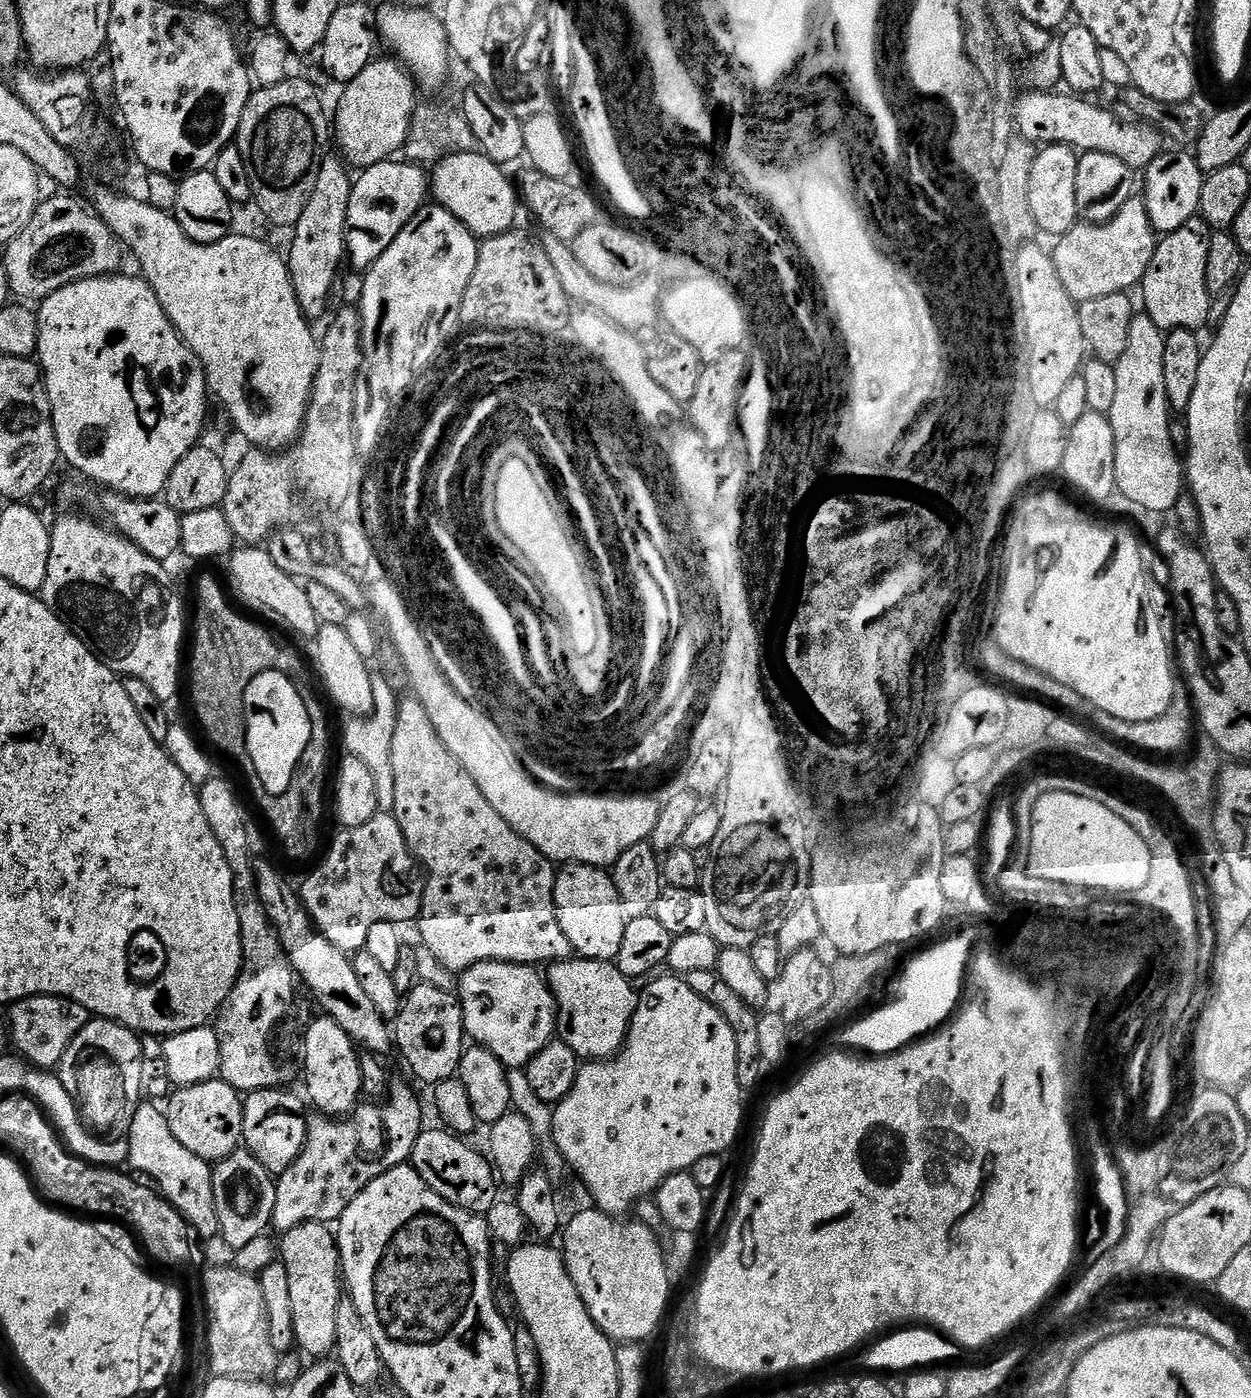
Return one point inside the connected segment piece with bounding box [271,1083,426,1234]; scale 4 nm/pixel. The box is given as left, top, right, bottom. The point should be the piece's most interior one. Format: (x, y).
(341, 1156)

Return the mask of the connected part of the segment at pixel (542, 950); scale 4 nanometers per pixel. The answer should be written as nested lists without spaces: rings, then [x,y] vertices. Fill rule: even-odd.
[[[415,698],[401,699],[396,709],[396,725],[394,726],[394,746],[390,750],[390,762],[394,766],[394,810],[391,815],[395,816],[398,826],[402,826],[402,834],[410,846],[413,856],[420,862],[421,869],[426,873],[426,887],[424,889],[424,901],[422,910],[418,917],[420,924],[419,943],[429,949],[434,954],[437,961],[449,971],[459,974],[464,972],[470,966],[478,962],[506,962],[507,964],[527,964],[529,966],[547,966],[555,964],[558,960],[571,960],[574,953],[570,946],[570,938],[562,934],[562,926],[558,926],[558,914],[554,906],[554,886],[556,885],[557,869],[553,861],[544,856],[526,838],[522,838],[507,822],[482,798],[482,790],[474,786],[474,778],[466,774],[462,766],[442,746],[434,726],[430,726],[430,718],[426,718],[426,710],[422,702]]]

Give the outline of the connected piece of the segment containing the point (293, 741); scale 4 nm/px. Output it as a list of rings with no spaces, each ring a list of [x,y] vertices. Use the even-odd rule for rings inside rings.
[[[257,672],[244,695],[244,729],[248,753],[258,770],[259,787],[269,796],[283,796],[293,787],[292,779],[298,762],[314,734],[314,725],[308,713],[308,701],[305,693],[296,689],[297,681],[284,672]]]

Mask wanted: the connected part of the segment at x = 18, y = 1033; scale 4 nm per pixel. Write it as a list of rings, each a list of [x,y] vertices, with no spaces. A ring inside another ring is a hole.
[[[28,996],[24,1000],[7,1005],[6,1012],[6,1027],[11,1047],[16,1047],[15,1051],[33,1068],[41,1070],[59,1069],[70,1042],[78,1038],[78,1034],[90,1019],[89,1012],[78,1002],[61,996]]]

